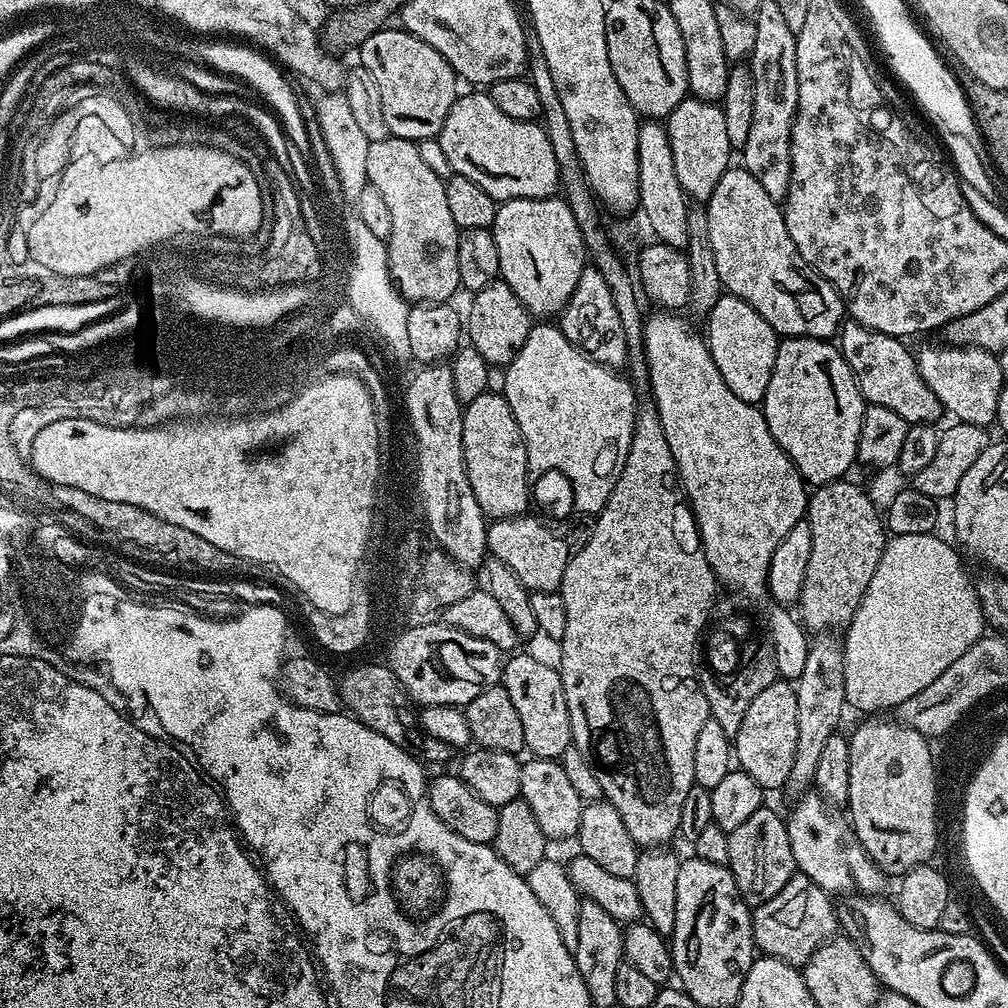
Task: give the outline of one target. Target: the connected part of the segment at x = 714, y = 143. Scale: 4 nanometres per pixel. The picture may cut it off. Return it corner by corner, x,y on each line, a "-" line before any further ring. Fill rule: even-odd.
686,98
678,106
674,106
672,113
666,117
666,127
670,138
670,150
674,153
674,171
678,173
678,182
684,195
692,202
708,201
710,194
714,194
714,186
718,186
722,174
726,174
726,170
733,163
734,149
730,146
730,138
726,135
723,107
710,100

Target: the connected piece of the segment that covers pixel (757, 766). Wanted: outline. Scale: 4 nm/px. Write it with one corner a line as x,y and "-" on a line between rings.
783,678
762,690
750,702
742,726
734,737
734,760
739,771
750,774
765,790
783,789
794,766
794,750
798,750
798,702
795,687

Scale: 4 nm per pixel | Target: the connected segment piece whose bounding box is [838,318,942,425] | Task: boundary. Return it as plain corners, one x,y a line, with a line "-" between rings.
845,319
838,333
838,347
846,358
846,366
856,379
862,398
874,406
886,406
886,410
894,410
898,418
907,424
936,424
942,409
934,392
926,386
922,374
916,365
916,356
908,353
908,348
899,336
882,334
878,330
870,330
857,320

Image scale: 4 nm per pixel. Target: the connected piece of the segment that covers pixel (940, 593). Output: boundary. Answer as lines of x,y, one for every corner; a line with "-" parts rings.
906,534
905,536
892,536
884,545
884,553
878,562
878,570
874,570
874,578
870,578
870,586
866,586
866,594
860,600
858,610
854,618
847,626
842,636
842,647
844,649
844,685
846,686
846,704
849,709
857,708
860,714
878,714
882,708
895,710
899,704
906,702
906,698
914,698
914,694
919,694
921,690
926,690
946,666
953,664
959,656
966,654
974,642
978,642
980,637
985,635
986,621
984,611
980,608
980,599
976,597
976,586
973,577
968,577
968,572
964,569
964,564
960,561
961,553
957,551
951,543
939,540
939,535
933,534

